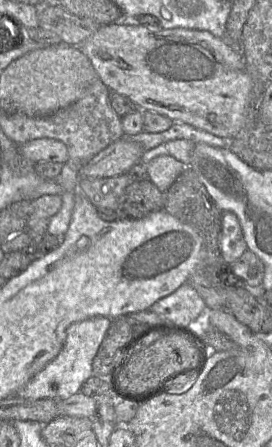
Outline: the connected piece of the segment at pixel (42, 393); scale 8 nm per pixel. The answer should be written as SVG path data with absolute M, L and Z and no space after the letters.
M96 316L71 324L66 331L63 348L55 359L38 372L16 395L29 400L61 401L80 392L83 383L92 376L93 359L110 326L110 319Z

